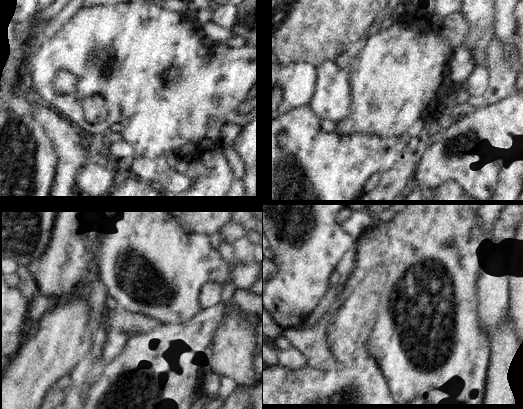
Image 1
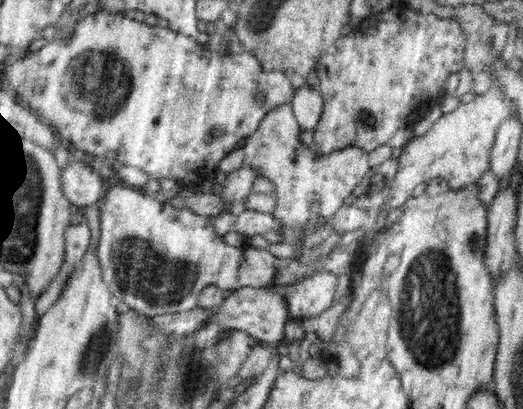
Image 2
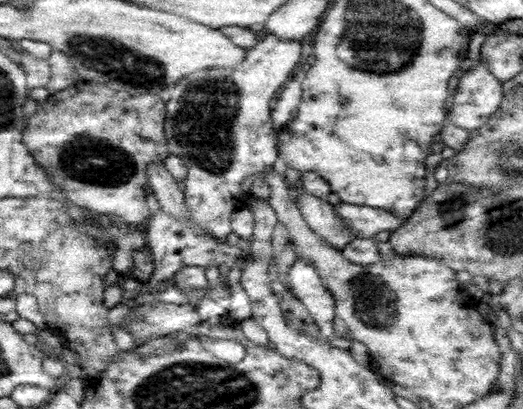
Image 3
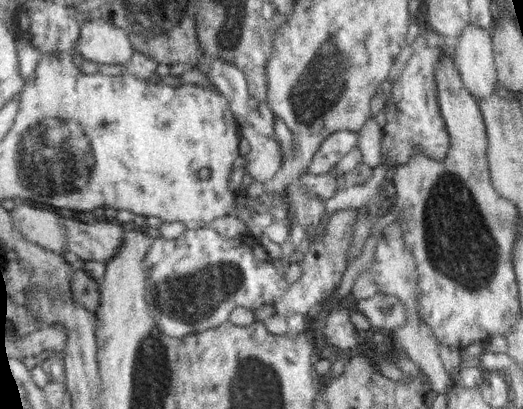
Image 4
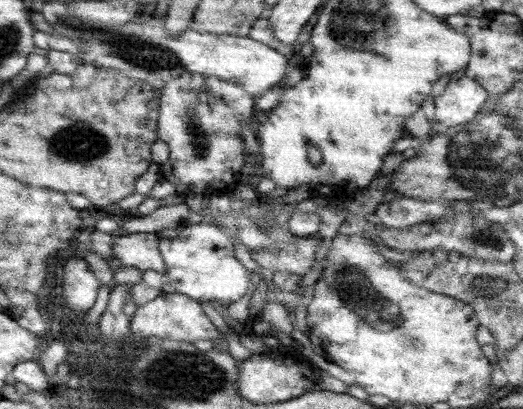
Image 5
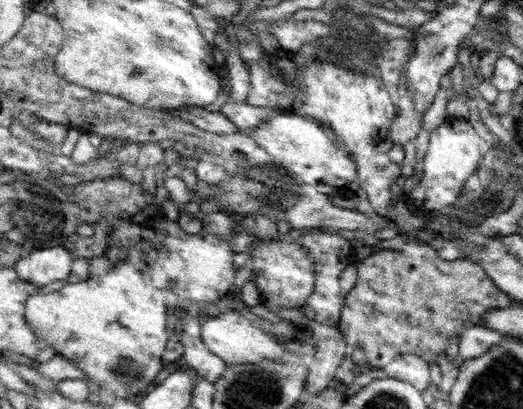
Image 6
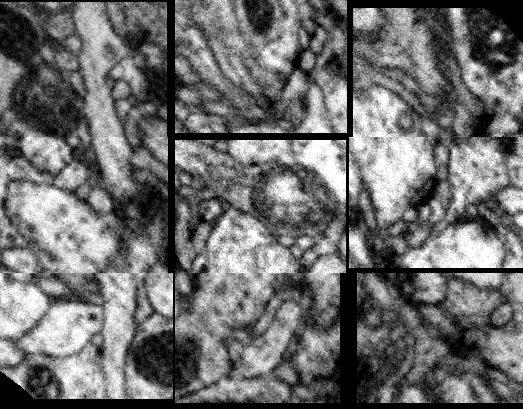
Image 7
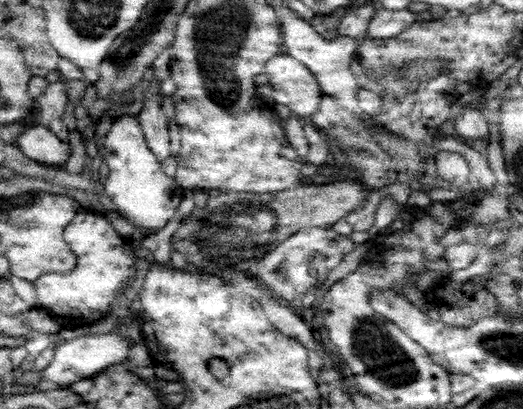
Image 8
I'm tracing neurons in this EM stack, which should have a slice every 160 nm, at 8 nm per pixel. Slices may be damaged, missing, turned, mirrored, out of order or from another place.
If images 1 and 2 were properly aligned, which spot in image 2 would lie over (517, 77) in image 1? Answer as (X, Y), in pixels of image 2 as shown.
(498, 64)

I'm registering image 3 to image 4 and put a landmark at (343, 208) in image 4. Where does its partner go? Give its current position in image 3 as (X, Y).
(256, 295)

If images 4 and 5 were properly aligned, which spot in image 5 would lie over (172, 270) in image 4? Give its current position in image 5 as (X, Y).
(223, 100)

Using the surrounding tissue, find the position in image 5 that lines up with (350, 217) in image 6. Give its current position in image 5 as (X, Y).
(168, 211)

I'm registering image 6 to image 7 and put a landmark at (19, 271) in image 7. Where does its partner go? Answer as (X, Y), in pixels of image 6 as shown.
(79, 374)

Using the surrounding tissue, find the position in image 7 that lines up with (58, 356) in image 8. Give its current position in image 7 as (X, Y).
(512, 212)

